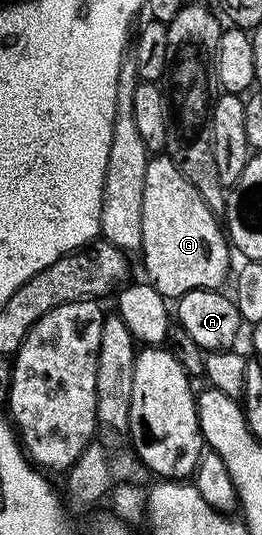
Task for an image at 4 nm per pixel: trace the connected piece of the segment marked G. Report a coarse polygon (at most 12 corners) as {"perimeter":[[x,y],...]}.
{"perimeter":[[166,155],[142,187],[147,280],[219,290],[230,242]]}

